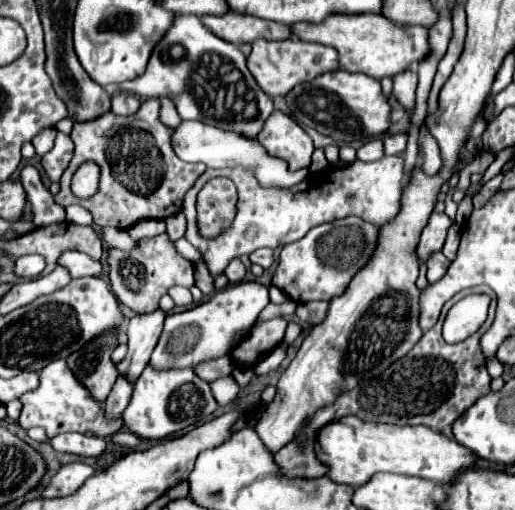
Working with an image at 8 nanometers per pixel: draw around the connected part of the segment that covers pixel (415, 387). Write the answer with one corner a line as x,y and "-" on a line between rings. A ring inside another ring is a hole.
439,316
439,322
423,334
423,338
403,356
399,362
393,362
379,378
359,382
353,390
337,396
331,406
323,406
317,410
311,424
305,428
307,444
303,450
295,448
295,442
283,446
275,454
275,464
279,472
287,478
319,478
327,472
327,468
315,458
313,444
315,434
321,426
343,418
343,416
357,416
367,422
389,422
397,426
427,426
431,430
447,430
477,398
491,392
491,376
485,368
485,356
479,350
479,338
487,330
477,330
471,338
459,344
447,344
441,338
441,324
445,316

